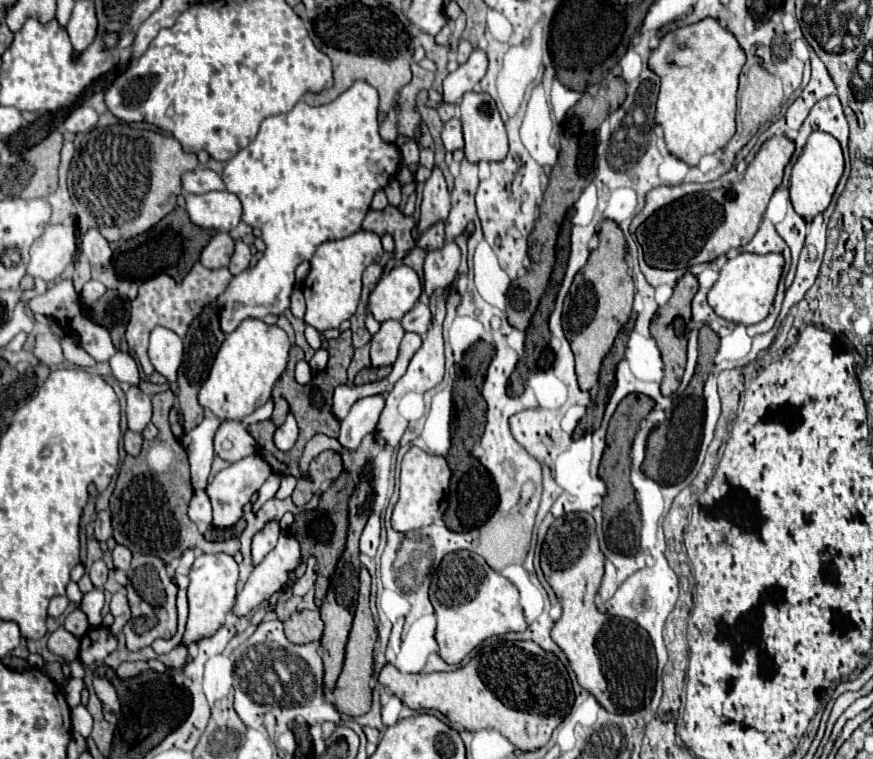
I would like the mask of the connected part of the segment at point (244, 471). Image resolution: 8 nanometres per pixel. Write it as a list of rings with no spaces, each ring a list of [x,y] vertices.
[[[259,453],[255,455],[249,455],[233,465],[229,465],[227,469],[219,471],[215,475],[215,479],[207,485],[205,493],[211,501],[211,507],[213,507],[213,521],[211,525],[215,529],[231,529],[241,517],[243,517],[243,507],[245,503],[251,501],[253,493],[261,489],[261,485],[267,481],[267,477],[271,475],[271,467],[263,461],[263,457]]]

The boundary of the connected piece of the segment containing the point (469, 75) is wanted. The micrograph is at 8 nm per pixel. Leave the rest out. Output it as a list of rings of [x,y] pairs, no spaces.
[[[475,49],[467,63],[459,65],[457,71],[449,73],[443,81],[443,103],[457,103],[461,97],[481,81],[487,69],[487,57],[483,51]]]

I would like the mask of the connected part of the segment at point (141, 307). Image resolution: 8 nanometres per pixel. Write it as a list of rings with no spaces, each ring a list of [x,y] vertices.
[[[197,261],[181,283],[175,283],[167,273],[159,273],[157,277],[139,285],[139,295],[131,303],[131,319],[129,319],[125,337],[127,337],[129,347],[139,357],[139,363],[147,377],[155,373],[155,369],[147,357],[147,341],[149,341],[151,331],[161,325],[165,329],[177,331],[177,335],[183,339],[189,331],[191,321],[195,317],[199,317],[207,305],[215,303],[215,299],[227,289],[231,279],[233,279],[233,275],[227,269],[207,269]]]

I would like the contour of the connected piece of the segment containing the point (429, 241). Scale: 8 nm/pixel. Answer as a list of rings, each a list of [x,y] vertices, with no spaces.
[[[435,223],[427,233],[423,233],[421,237],[419,237],[419,247],[421,249],[427,249],[427,251],[431,251],[431,249],[441,249],[443,245],[445,245],[445,239],[443,239],[443,223]]]

